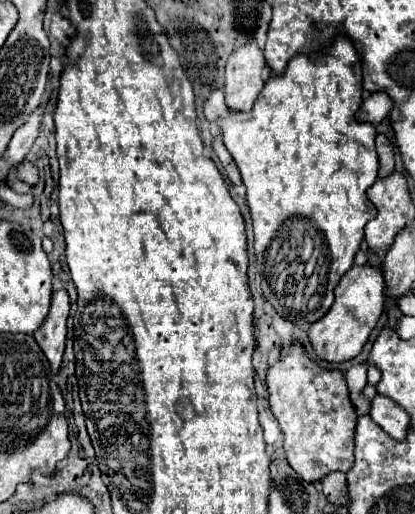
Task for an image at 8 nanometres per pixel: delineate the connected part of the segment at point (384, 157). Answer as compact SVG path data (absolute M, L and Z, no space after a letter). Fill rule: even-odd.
M377 135L377 153L379 153L379 177L387 177L395 169L395 147L385 135Z

